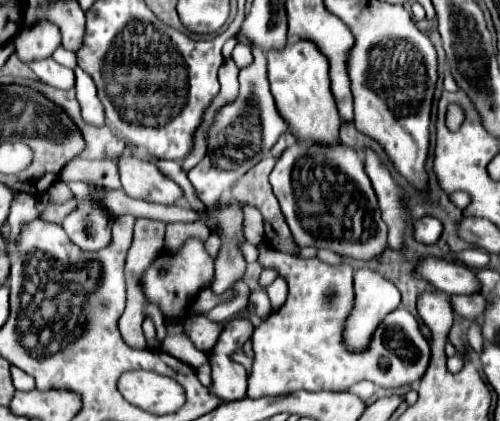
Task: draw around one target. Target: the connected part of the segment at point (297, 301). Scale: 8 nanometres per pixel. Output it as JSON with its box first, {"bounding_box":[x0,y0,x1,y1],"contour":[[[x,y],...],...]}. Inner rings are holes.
{"bounding_box":[247,245,431,399],"contour":[[[259,245],[259,263],[267,267],[277,267],[279,275],[287,279],[289,283],[289,297],[287,301],[273,311],[253,333],[253,371],[249,373],[249,389],[247,397],[259,399],[265,395],[287,395],[293,391],[343,391],[351,387],[357,381],[369,379],[379,387],[403,387],[419,381],[429,365],[431,359],[431,345],[429,339],[421,333],[419,321],[403,307],[393,311],[381,327],[377,329],[377,335],[373,337],[373,343],[369,351],[361,355],[347,353],[341,343],[341,327],[345,321],[345,315],[349,313],[349,307],[353,305],[353,269],[349,265],[329,265],[313,259],[301,259],[291,253],[281,253],[271,247]]]}

